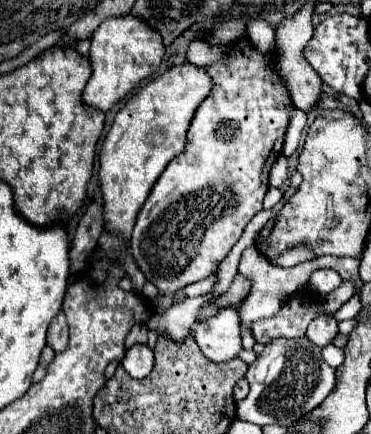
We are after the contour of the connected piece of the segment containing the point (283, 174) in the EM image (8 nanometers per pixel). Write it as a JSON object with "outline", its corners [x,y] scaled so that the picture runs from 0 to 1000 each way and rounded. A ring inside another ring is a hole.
{"outline":[[[757,357],[741,376],[741,385],[730,389],[725,422],[730,422],[730,431],[757,431],[768,417],[774,417],[774,366]]]}

